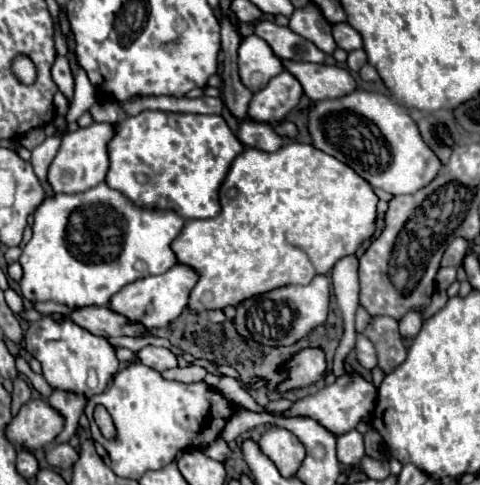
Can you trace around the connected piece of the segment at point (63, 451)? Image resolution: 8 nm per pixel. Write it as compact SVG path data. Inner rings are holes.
M55 445L53 449L47 451L47 461L55 467L73 467L73 463L77 461L77 451L71 445Z

